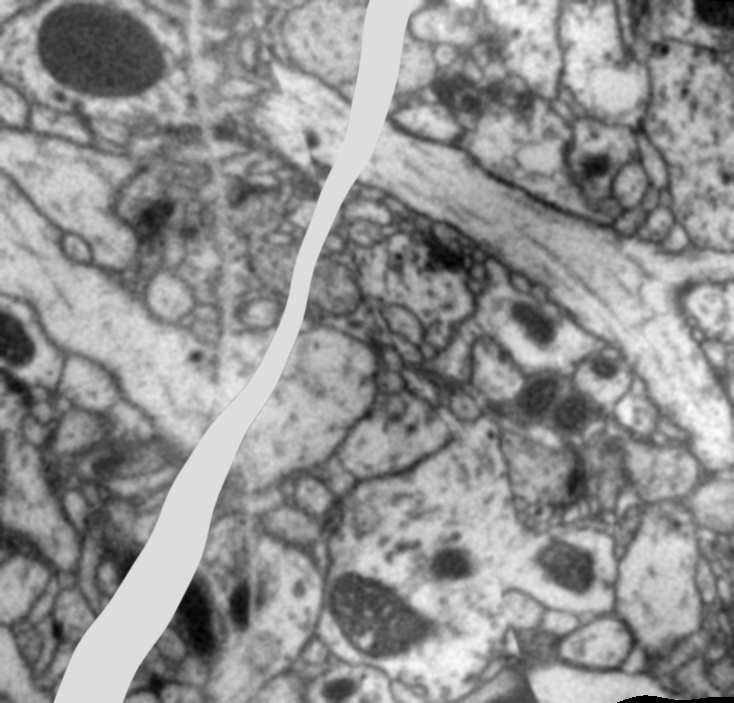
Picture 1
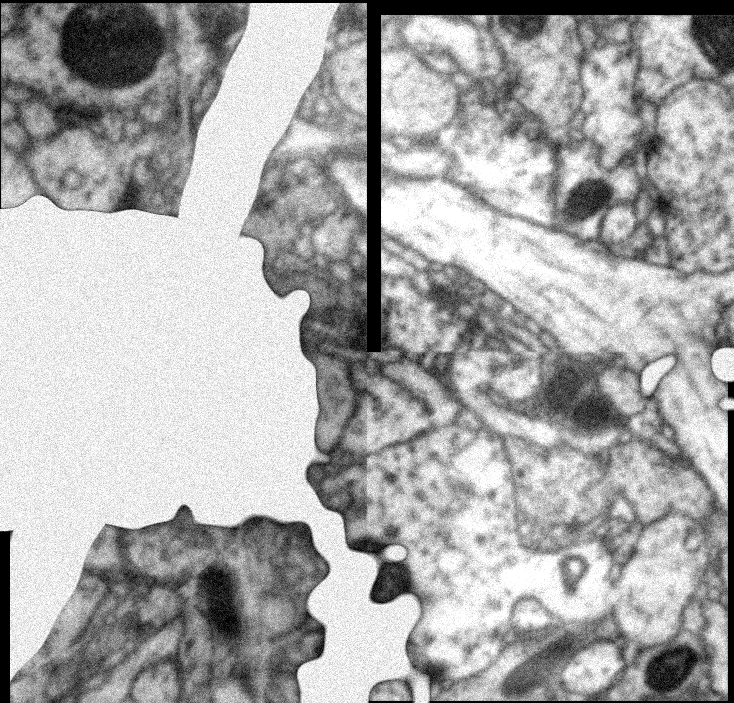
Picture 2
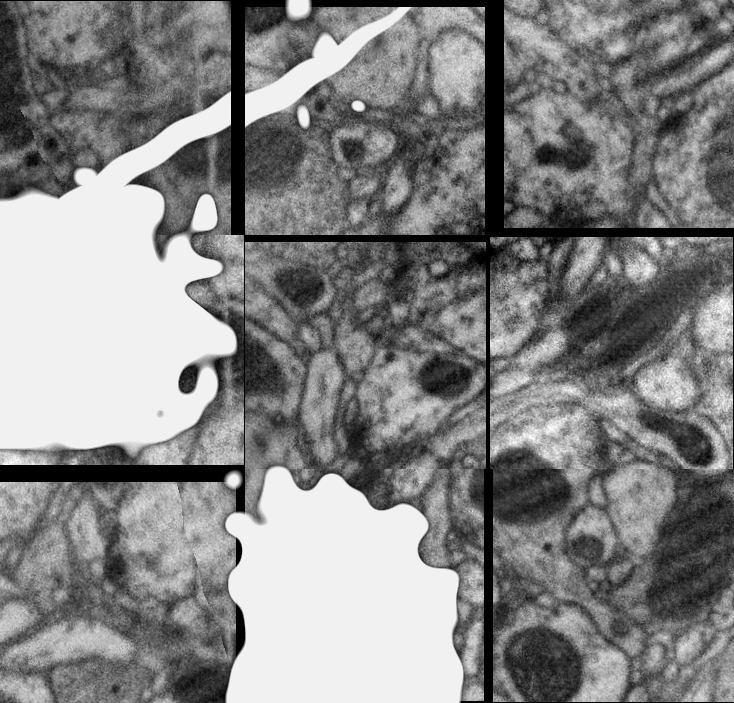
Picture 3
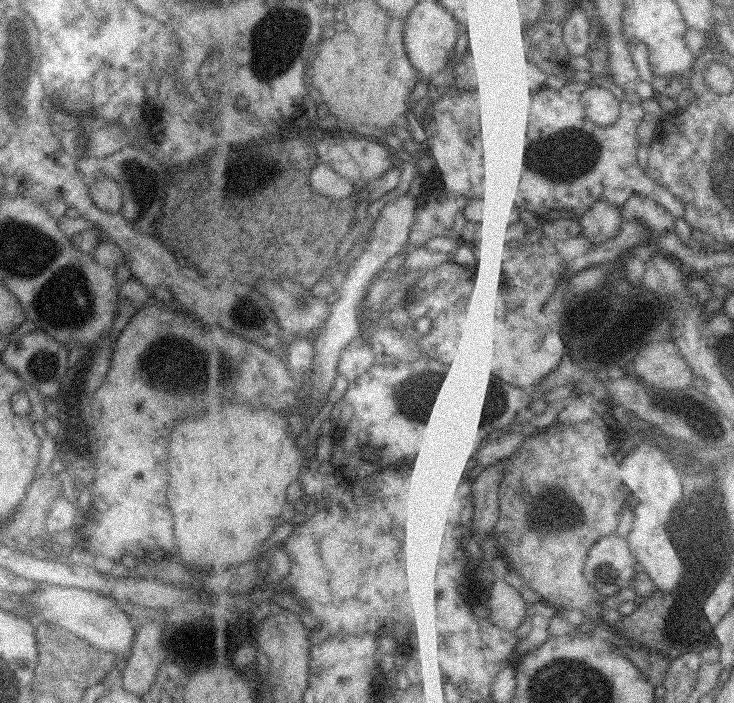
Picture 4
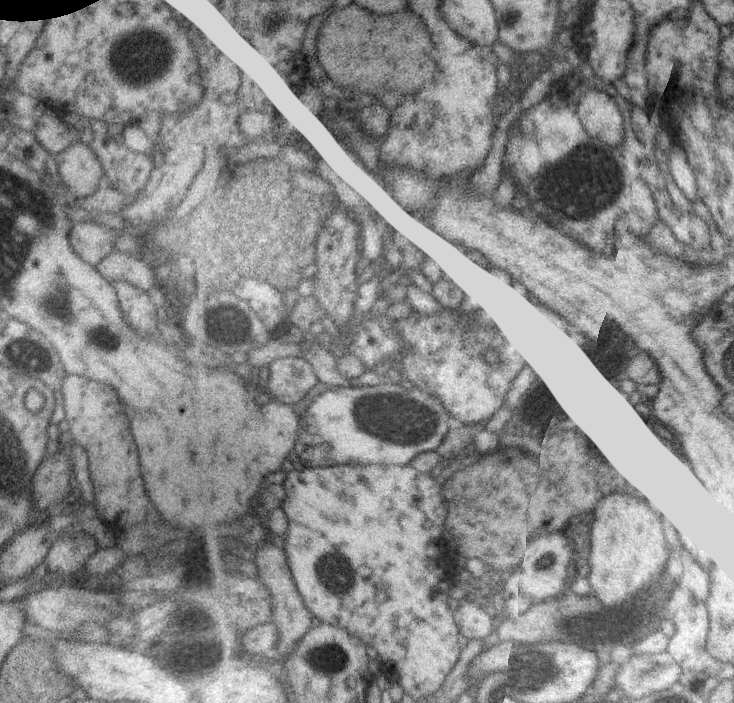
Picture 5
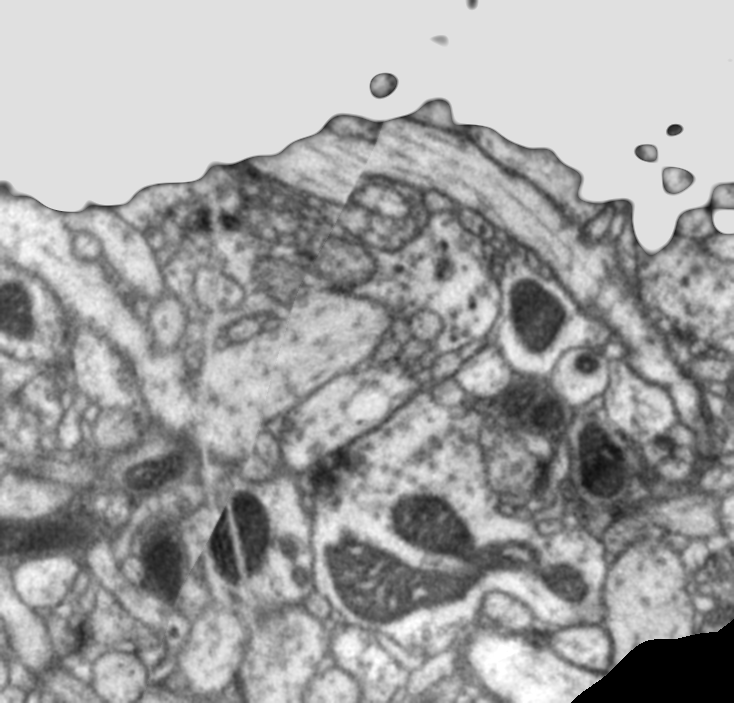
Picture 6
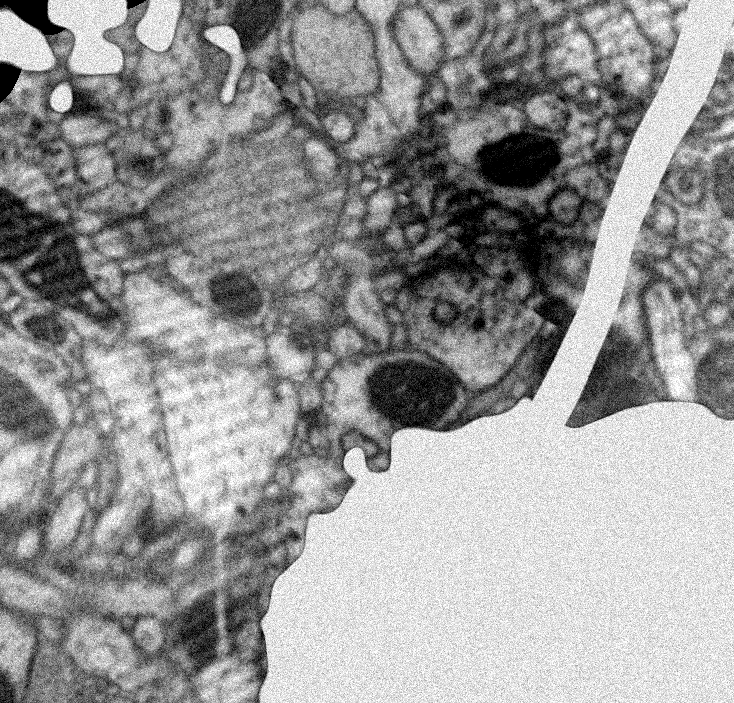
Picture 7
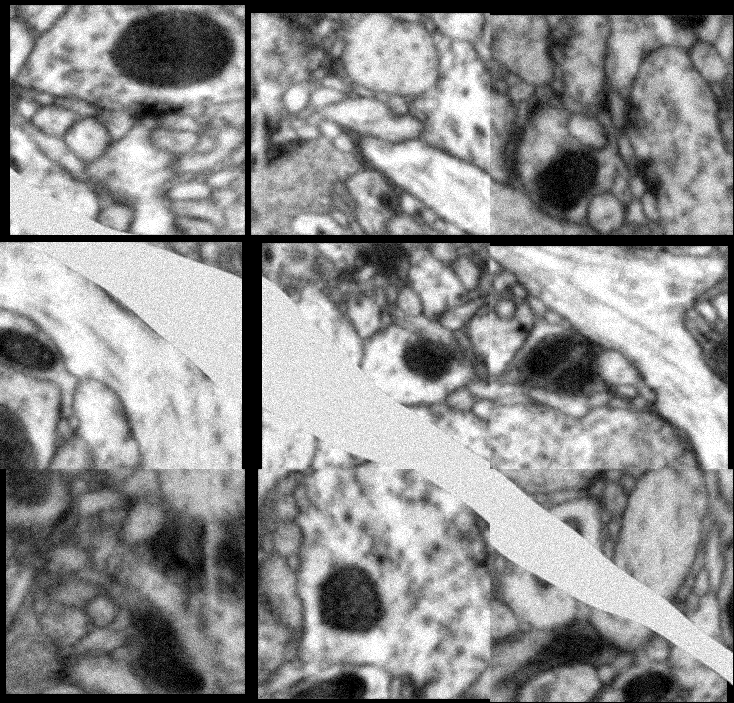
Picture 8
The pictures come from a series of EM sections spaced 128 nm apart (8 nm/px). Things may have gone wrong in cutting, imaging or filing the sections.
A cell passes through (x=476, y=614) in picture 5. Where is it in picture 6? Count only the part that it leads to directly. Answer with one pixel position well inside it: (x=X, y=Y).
(x=503, y=609)

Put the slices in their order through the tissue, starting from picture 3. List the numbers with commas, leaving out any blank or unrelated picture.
3, 4, 7, 5, 8, 2, 1, 6

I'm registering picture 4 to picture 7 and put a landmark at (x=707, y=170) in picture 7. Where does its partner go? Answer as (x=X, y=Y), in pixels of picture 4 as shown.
(x=712, y=162)

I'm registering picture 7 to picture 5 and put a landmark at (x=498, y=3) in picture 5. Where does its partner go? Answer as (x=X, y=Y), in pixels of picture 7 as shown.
(x=434, y=14)

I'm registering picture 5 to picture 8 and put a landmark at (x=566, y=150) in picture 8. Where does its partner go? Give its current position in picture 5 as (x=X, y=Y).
(x=582, y=145)

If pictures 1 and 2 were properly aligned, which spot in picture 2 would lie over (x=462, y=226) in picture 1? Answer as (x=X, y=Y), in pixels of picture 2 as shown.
(x=470, y=263)

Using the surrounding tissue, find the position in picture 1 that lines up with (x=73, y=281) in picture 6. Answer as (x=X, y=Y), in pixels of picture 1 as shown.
(x=63, y=296)

